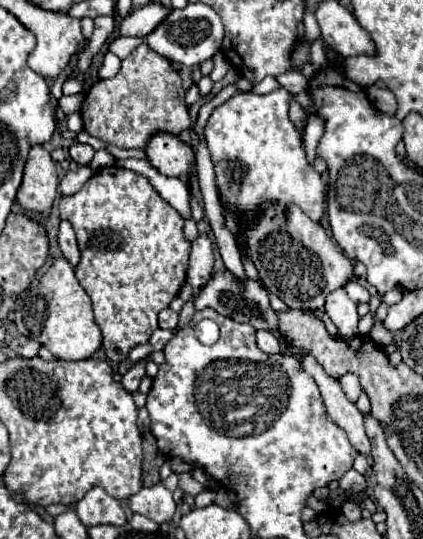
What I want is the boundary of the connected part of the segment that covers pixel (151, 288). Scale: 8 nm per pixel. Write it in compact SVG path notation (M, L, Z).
M116 165L98 169L78 193L62 197L60 217L70 221L76 231L82 251L76 277L94 303L94 319L102 331L102 351L110 361L120 363L134 345L148 343L152 331L158 329L158 313L170 305L186 279L190 243L182 233L184 219L160 199L146 177Z

